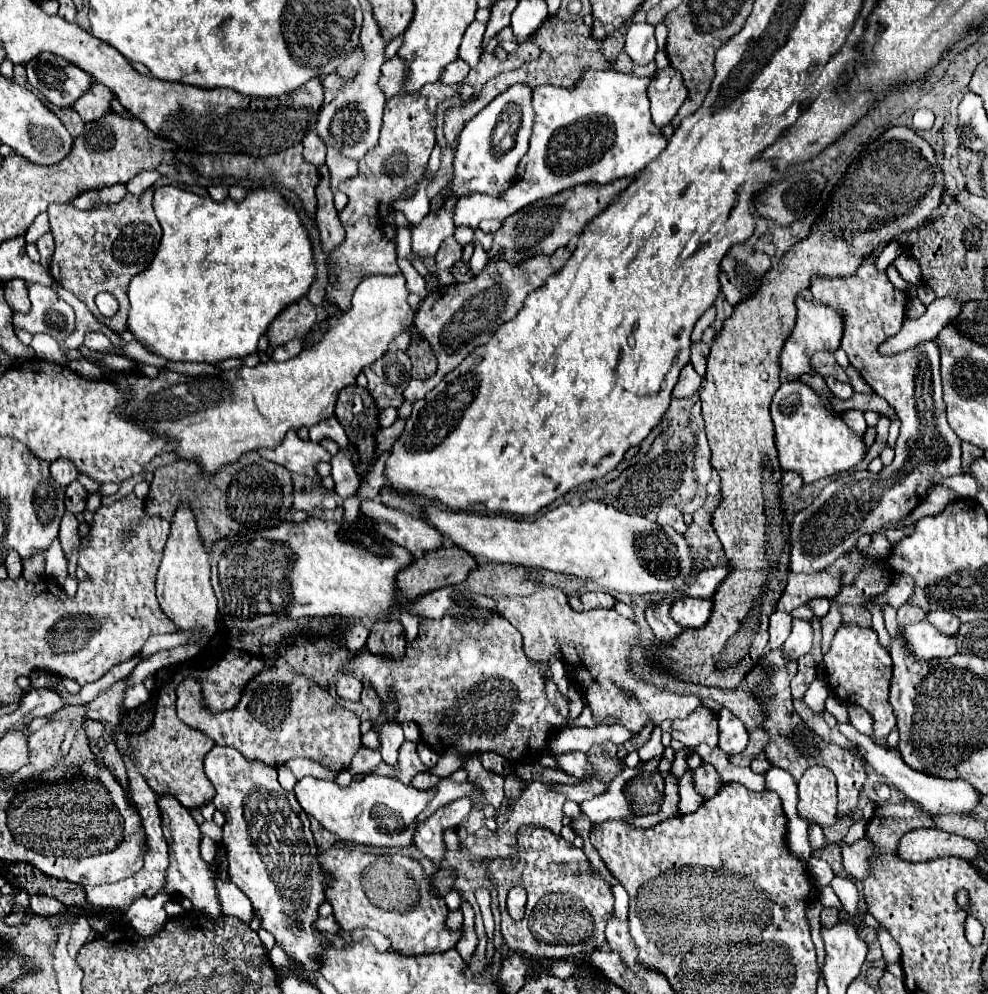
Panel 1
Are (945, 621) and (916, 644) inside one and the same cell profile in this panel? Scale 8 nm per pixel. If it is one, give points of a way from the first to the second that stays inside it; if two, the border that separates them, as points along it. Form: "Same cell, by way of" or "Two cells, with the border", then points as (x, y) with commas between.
Two cells, with the border (926, 619), (929, 622), (931, 622), (932, 625), (935, 625), (936, 629), (940, 630), (940, 633), (956, 636)

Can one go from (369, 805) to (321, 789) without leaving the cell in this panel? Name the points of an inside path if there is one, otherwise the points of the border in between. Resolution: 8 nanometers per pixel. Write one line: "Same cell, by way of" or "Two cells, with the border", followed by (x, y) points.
Same cell, by way of (369, 800)

